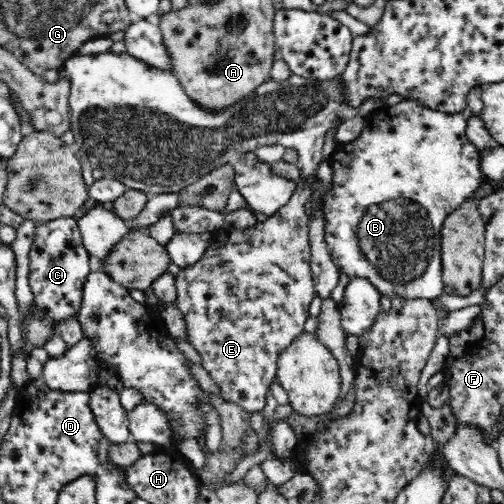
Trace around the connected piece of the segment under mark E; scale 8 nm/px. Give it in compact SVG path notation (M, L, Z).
M314 176L296 181L296 192L276 214L257 222L248 230L233 227L213 232L212 242L204 250L199 262L181 270L176 278L176 307L184 315L190 344L199 352L203 366L222 392L225 402L238 404L253 414L262 415L266 393L277 378L280 352L304 333L310 304L316 290L311 270L309 243L310 220L304 204L310 198Z

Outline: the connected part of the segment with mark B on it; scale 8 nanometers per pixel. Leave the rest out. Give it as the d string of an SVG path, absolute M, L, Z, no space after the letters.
M475 86L466 95L466 108L458 113L440 112L430 109L417 100L411 98L402 100L394 105L384 105L371 113L365 121L365 127L361 135L350 143L341 143L333 150L328 161L333 170L332 188L323 194L321 202L321 211L325 218L324 238L328 245L332 259L336 259L338 269L350 279L362 279L370 281L378 290L381 296L392 299L392 296L402 297L402 300L424 299L430 302L442 296L444 291L443 283L443 263L442 253L440 252L440 232L444 220L457 208L460 208L464 202L470 199L470 196L482 186L483 179L486 179L484 173L480 171L480 151L478 147L466 138L466 125L468 119L480 114L483 108L481 97L481 86Z

